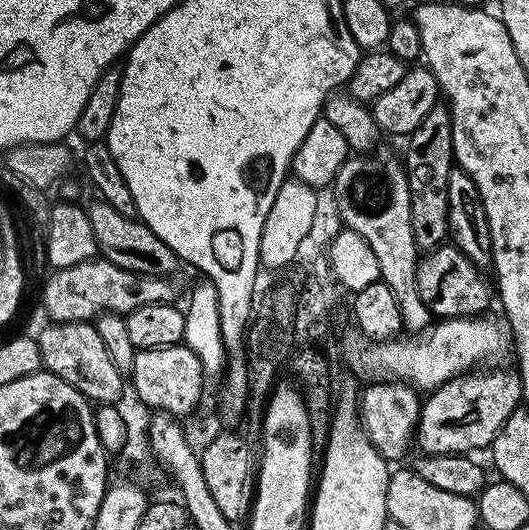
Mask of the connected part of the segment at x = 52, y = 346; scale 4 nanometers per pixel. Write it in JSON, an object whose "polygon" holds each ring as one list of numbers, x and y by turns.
{"polygon":[[49,322,47,326,41,329,36,339,43,370,74,385,74,389,82,392,93,404,119,404,119,399,124,395,124,387,126,391,126,379,118,373,118,369,114,369,114,361,110,361,110,353,106,353,106,345,98,335,95,322]]}

